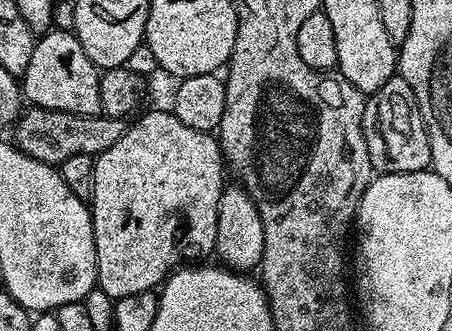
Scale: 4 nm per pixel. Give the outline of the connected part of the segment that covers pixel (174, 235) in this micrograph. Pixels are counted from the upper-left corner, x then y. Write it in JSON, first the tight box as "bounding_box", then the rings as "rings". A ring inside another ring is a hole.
{"bounding_box":[90,109,226,301],"rings":[[[168,109],[148,111],[141,119],[135,119],[133,118],[125,126],[122,137],[118,137],[118,141],[114,141],[114,145],[110,145],[110,149],[95,156],[94,193],[90,200],[90,210],[92,212],[92,228],[94,229],[94,249],[96,250],[96,282],[99,290],[104,291],[114,301],[122,297],[131,297],[133,293],[159,288],[173,271],[185,265],[195,264],[197,261],[207,260],[204,258],[215,252],[218,205],[220,204],[220,194],[224,192],[226,186],[224,154],[220,152],[220,140],[215,134],[190,129],[190,125],[182,125],[182,121],[178,121],[178,117]]]}

